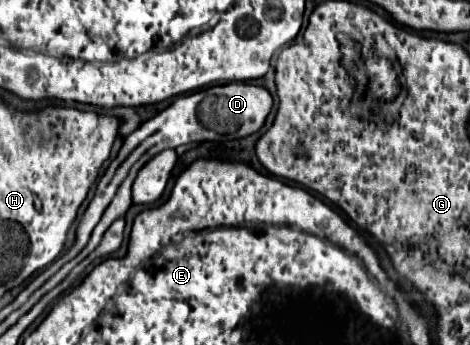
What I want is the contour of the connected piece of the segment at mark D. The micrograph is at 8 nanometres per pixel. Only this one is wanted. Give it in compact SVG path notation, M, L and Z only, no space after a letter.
M230 82L221 84L221 86L213 86L213 88L205 88L201 92L193 92L187 96L179 96L163 112L167 118L165 124L153 136L145 139L127 157L117 169L117 176L113 178L113 182L117 182L117 186L120 186L133 164L155 144L162 145L163 148L177 148L177 146L183 146L189 142L203 142L203 140L209 140L209 130L211 130L211 140L215 140L215 136L219 140L221 140L221 136L245 138L245 136L257 132L265 124L265 118L269 116L271 108L273 108L271 94L263 86L253 85L249 82Z

